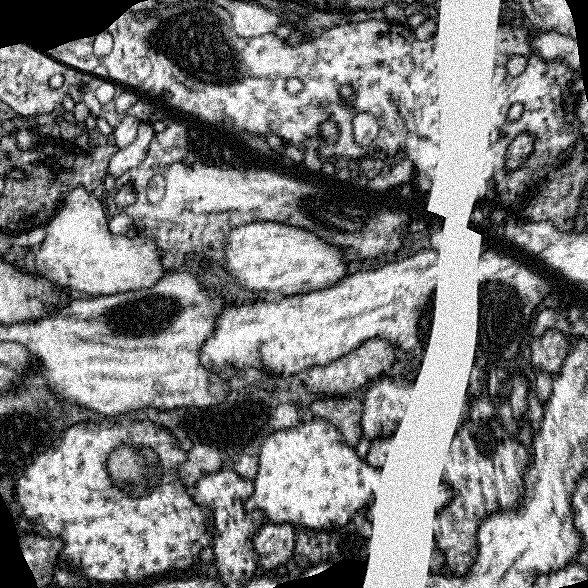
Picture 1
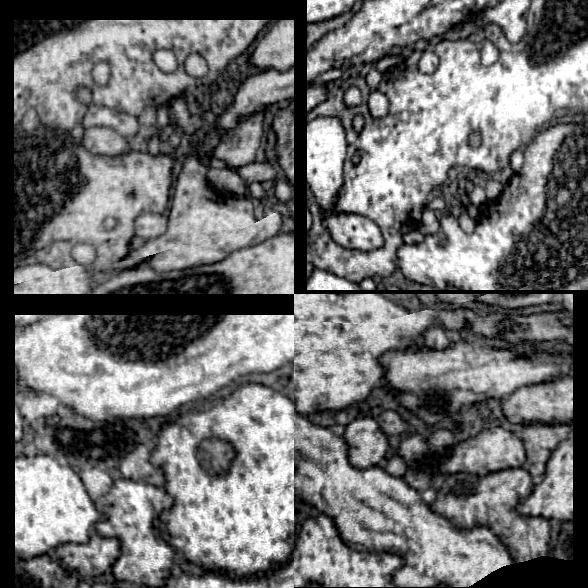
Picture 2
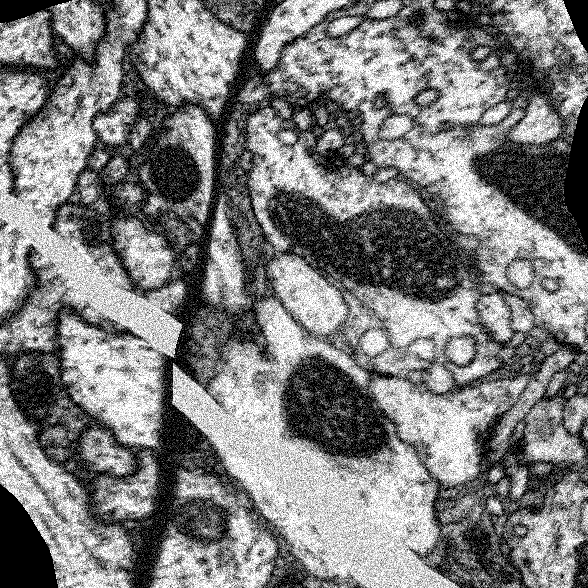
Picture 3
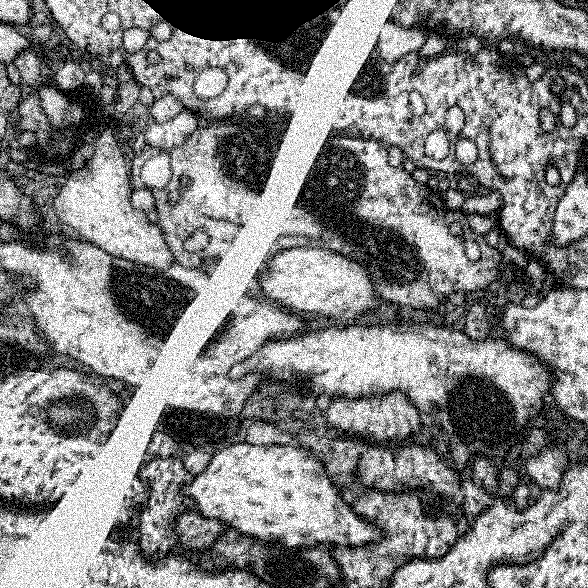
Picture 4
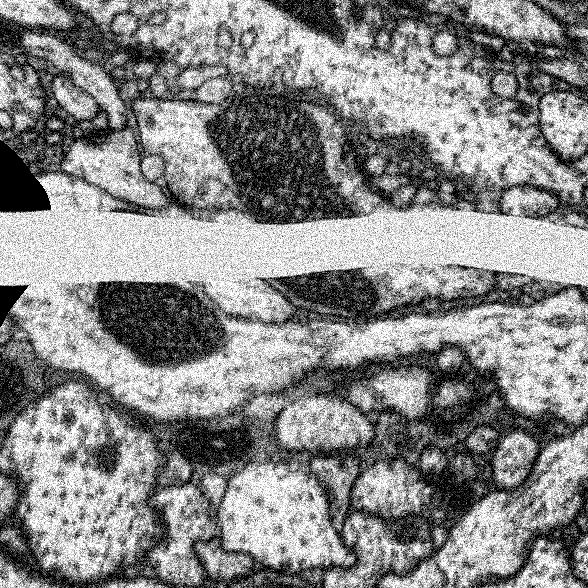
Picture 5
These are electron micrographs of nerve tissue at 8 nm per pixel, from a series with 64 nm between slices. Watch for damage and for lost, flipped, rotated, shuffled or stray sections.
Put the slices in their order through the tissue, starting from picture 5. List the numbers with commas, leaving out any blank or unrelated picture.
5, 2, 3, 4, 1

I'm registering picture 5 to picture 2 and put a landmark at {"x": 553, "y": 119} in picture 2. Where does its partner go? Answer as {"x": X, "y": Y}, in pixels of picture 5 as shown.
{"x": 321, "y": 95}

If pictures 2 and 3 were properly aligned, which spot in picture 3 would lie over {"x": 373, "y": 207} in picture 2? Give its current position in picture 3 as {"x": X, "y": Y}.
{"x": 295, "y": 66}

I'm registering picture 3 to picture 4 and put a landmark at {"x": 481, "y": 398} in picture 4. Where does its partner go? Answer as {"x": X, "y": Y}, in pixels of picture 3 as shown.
{"x": 185, "y": 167}

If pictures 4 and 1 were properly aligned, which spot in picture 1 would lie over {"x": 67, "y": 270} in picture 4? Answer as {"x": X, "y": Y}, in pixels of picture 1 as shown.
{"x": 46, "y": 327}

